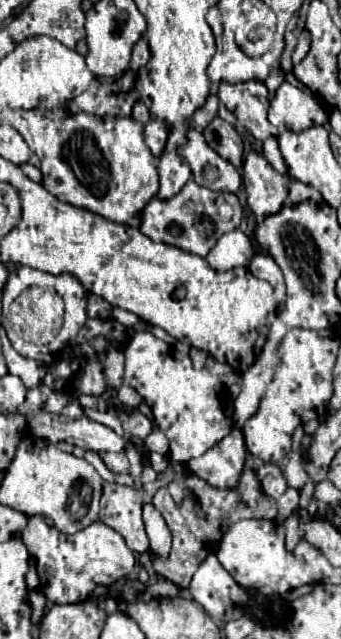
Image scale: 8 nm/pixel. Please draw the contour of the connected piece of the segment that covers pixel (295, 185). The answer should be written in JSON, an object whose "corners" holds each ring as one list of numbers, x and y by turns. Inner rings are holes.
{"corners":[[291,180,289,182,289,202,299,204,299,202,305,202,305,200,321,202,321,194,313,186,307,186,299,180]]}

